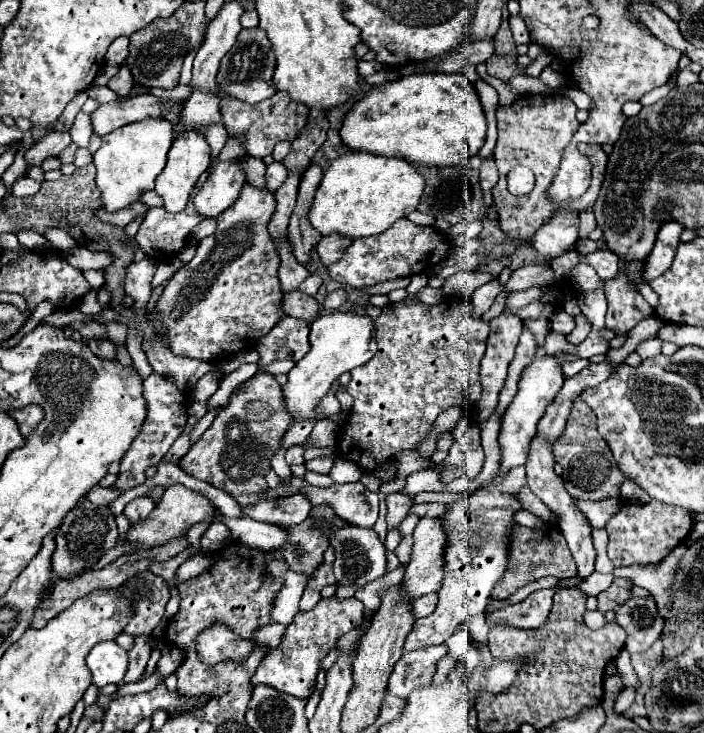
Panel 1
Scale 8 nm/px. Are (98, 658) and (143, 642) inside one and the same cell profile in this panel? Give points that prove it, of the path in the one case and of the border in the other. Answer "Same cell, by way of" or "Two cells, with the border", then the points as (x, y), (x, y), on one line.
Two cells, with the border (123, 681), (123, 678), (127, 674), (127, 669), (129, 666), (128, 652)

